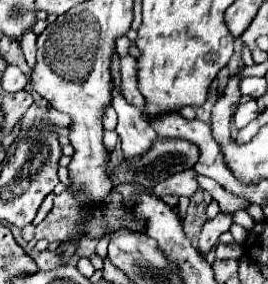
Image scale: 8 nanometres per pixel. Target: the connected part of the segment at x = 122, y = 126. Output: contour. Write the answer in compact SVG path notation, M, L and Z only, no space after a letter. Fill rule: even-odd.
M116 85L112 87L112 107L118 113L118 125L114 131L122 141L124 157L132 159L146 153L158 135L152 127L142 127L142 113L122 97Z

